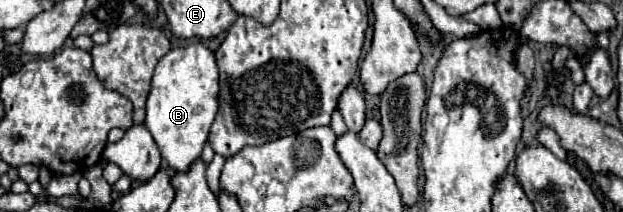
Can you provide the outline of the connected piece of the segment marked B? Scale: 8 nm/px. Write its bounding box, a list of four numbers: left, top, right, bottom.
[144,41,218,173]

